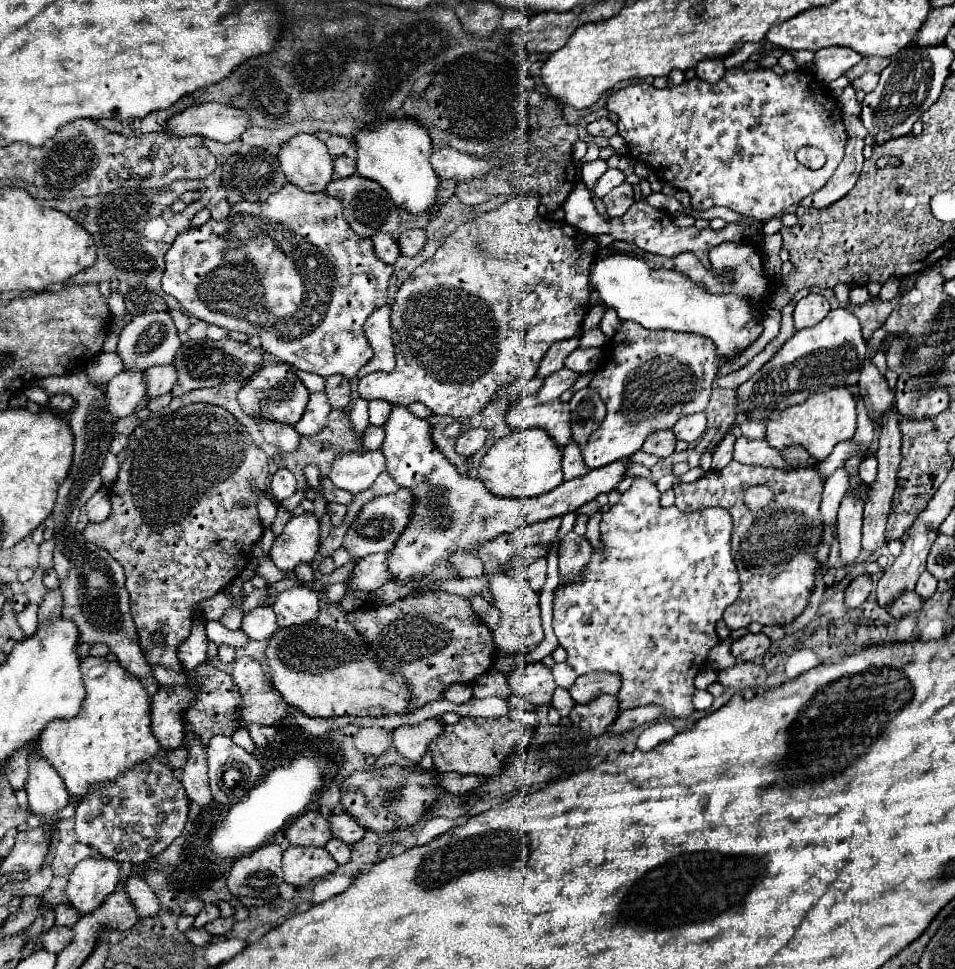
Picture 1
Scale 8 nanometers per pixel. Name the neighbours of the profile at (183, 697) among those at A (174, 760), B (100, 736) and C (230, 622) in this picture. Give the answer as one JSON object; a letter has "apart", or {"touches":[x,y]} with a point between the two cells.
{"A":{"touches":[174,749]},"B":{"touches":[151,730]},"C":"apart"}

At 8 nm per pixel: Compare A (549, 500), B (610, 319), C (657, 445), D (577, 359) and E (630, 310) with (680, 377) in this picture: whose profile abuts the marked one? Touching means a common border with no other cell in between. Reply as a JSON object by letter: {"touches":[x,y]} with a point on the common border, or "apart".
{"A":{"touches":[610,463]},"B":{"touches":[616,331]},"C":{"touches":[653,432]},"D":{"touches":[601,362]},"E":{"touches":[676,331]}}

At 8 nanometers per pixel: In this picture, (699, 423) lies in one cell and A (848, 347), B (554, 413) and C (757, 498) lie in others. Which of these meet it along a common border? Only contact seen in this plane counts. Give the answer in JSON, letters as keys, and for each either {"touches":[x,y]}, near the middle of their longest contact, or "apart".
{"A":"apart","B":"apart","C":"apart"}

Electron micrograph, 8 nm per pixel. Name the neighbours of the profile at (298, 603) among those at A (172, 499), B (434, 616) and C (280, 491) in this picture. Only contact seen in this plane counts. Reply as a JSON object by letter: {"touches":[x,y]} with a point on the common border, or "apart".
{"A":"apart","B":"apart","C":"apart"}

